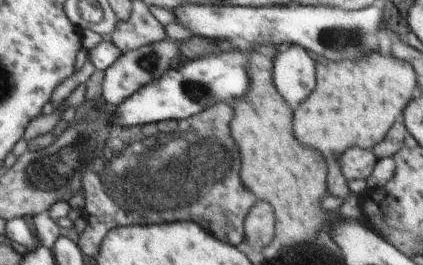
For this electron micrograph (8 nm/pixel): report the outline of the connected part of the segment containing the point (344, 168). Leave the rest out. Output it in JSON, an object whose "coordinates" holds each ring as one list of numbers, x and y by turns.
{"coordinates":[[353,146,342,151,336,158,340,167,340,175,346,180,366,180,378,162,371,149]]}

